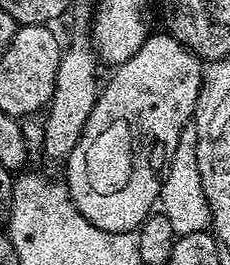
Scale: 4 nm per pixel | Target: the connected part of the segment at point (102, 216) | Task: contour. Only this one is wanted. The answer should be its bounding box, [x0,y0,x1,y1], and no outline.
[66,34,204,232]

